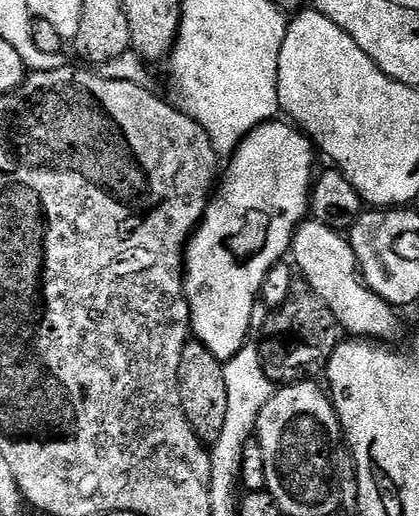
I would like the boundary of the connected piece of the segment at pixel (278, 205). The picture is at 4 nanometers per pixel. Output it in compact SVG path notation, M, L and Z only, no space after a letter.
M270 121L259 125L238 145L237 152L228 160L229 168L226 171L224 168L223 174L216 184L209 201L209 208L206 209L205 216L201 219L201 224L190 235L185 249L185 258L183 260L185 269L185 296L187 297L187 305L189 306L191 335L196 342L202 343L215 358L222 361L228 361L231 357L235 357L235 353L239 353L239 349L243 349L243 345L250 338L249 326L253 323L253 310L259 307L259 296L263 281L267 277L267 273L271 273L271 269L275 264L282 262L290 254L293 245L293 234L297 232L297 228L302 223L306 222L309 215L309 195L313 192L313 184L315 182L315 170L313 171L315 148L313 146L313 140L304 131L294 126L292 122L281 122Z

